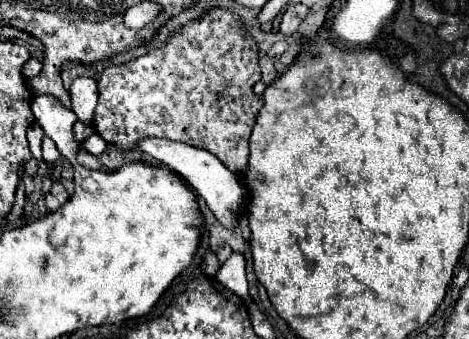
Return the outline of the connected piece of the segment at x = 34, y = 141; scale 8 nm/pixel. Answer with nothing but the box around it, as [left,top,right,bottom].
[27,125,43,161]

